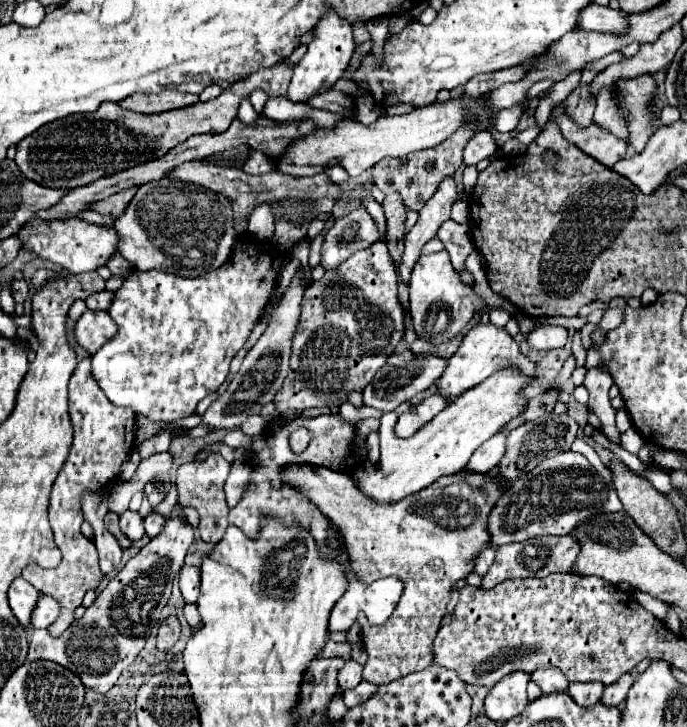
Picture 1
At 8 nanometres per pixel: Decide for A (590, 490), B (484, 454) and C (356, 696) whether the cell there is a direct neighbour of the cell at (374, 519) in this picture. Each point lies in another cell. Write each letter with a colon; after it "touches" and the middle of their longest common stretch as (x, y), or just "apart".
A: touches (490, 512)
B: touches (475, 471)
C: touches (370, 681)

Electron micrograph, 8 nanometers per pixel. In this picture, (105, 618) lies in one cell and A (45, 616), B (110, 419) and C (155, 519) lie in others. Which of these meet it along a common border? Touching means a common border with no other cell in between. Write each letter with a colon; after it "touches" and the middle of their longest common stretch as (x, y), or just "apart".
A: touches (38, 628)
B: touches (61, 633)
C: touches (159, 533)

